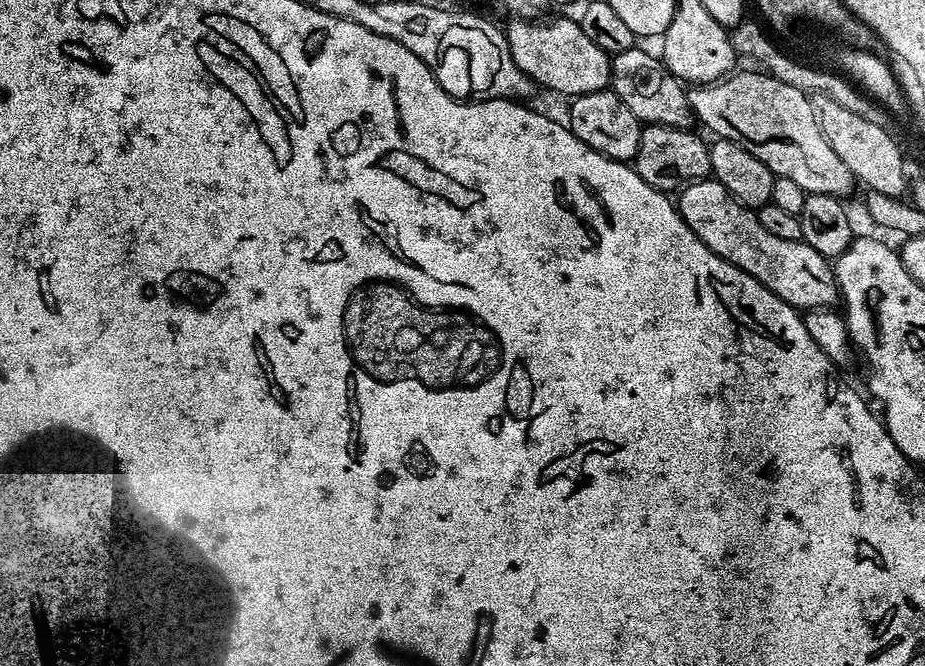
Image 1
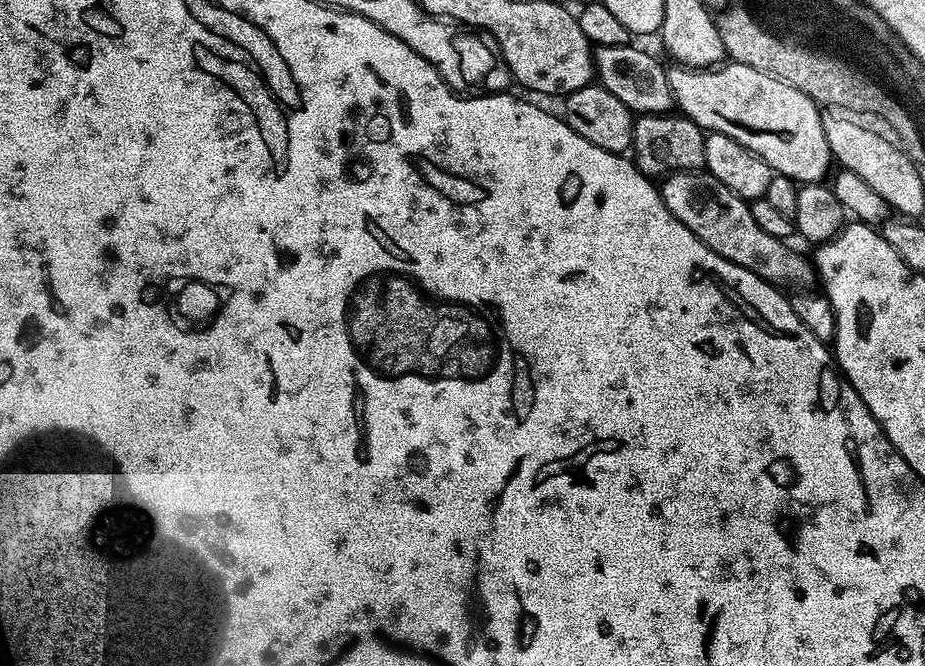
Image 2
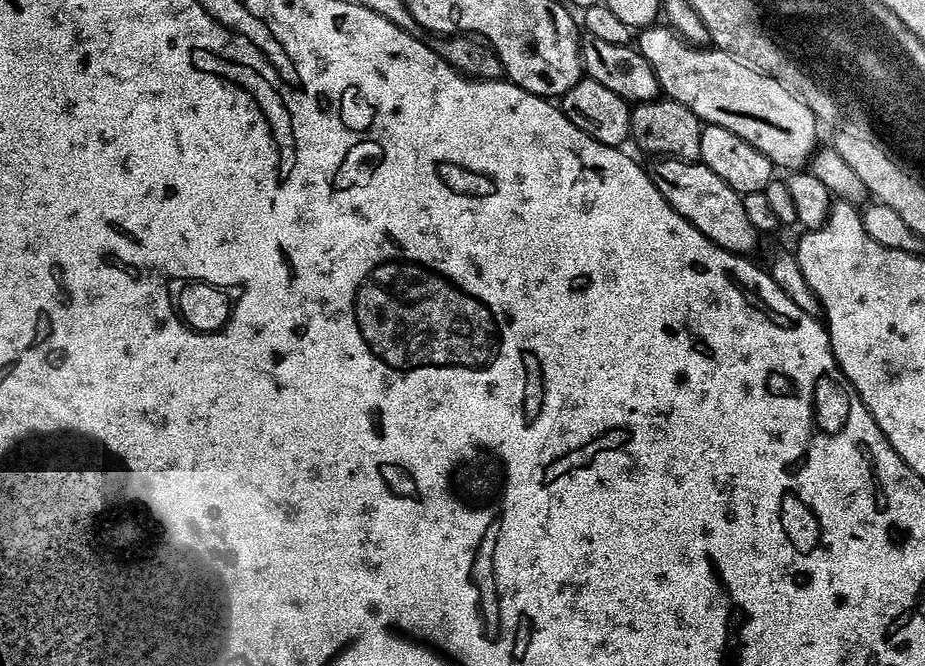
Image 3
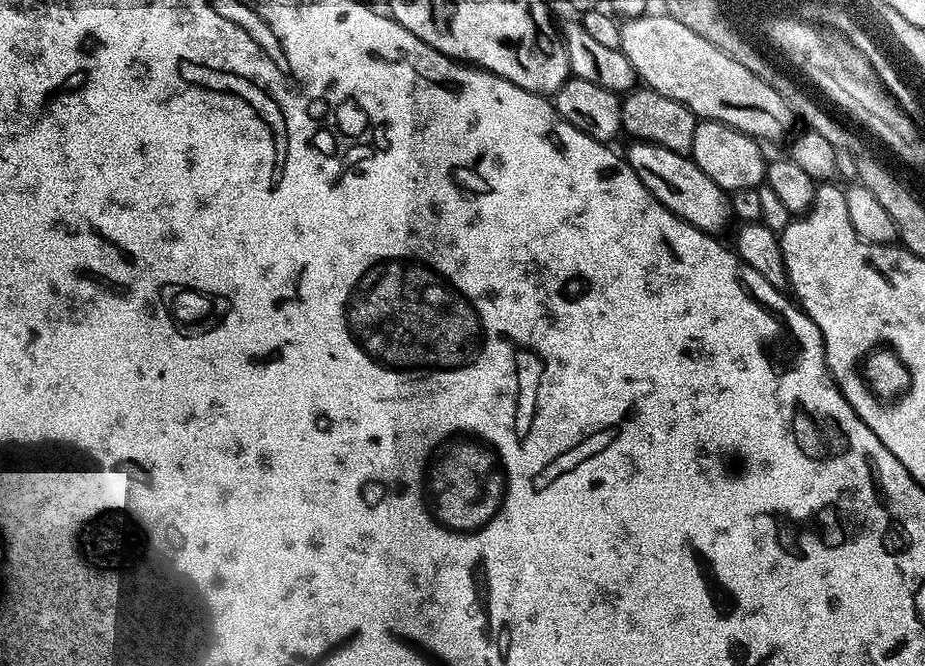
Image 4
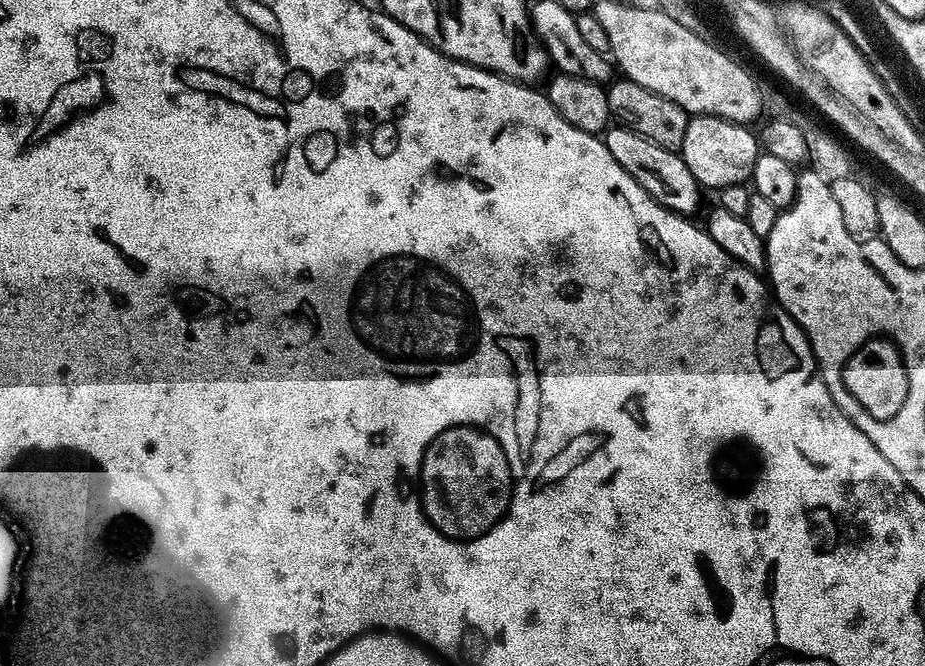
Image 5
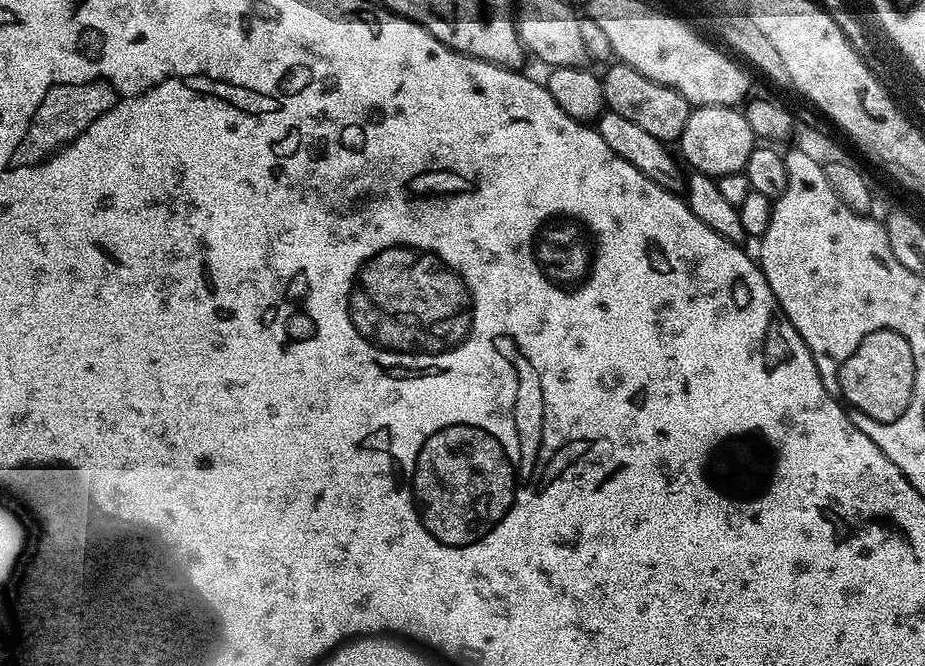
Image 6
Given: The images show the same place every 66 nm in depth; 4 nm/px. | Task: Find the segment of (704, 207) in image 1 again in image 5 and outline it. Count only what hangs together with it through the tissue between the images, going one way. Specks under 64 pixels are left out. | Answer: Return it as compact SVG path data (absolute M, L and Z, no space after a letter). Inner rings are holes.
M623 126L605 128L602 139L606 150L614 154L614 162L618 162L622 170L629 172L655 200L672 213L692 214L699 206L702 185L694 178L694 174L690 174L690 166L686 166L679 151L658 146L658 142L650 142L650 138L642 138L642 134Z

